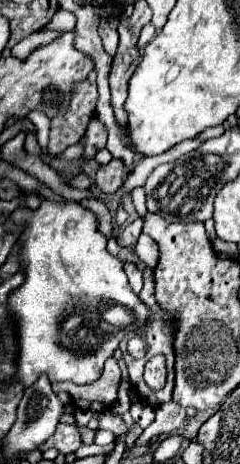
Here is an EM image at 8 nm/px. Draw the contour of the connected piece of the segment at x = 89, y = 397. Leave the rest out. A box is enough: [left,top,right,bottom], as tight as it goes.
[52,358,120,412]

